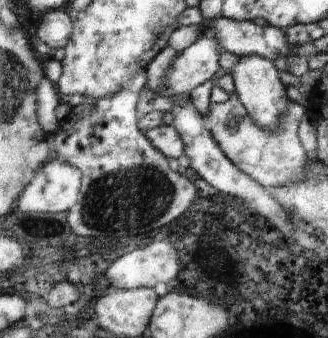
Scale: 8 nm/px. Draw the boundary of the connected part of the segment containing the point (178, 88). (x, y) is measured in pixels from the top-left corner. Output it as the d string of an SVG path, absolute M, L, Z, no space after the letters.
M204 32L192 46L180 52L180 56L170 64L166 90L160 95L172 97L190 94L200 84L210 81L218 70L218 46L222 48L219 38Z

